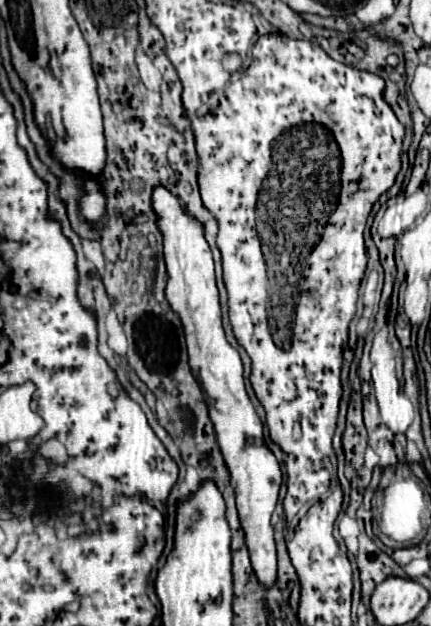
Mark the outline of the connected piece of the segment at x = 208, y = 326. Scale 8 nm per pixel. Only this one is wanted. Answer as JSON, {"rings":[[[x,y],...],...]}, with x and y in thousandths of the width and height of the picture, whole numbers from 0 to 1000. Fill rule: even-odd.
{"rings":[[[364,296],[355,302],[350,321],[355,337],[364,343],[364,363],[378,375],[378,411],[392,439],[383,478],[425,513],[439,580],[462,589],[457,599],[466,609],[476,644],[485,650],[485,666],[499,679],[503,708],[513,714],[522,743],[536,756],[536,772],[550,794],[550,816],[559,842],[568,848],[587,912],[606,931],[633,935],[643,922],[643,887],[629,819],[643,807],[643,791],[657,762],[638,727],[615,714],[610,676],[596,666],[592,650],[568,625],[564,583],[555,564],[527,548],[513,522],[508,465],[499,452],[490,398],[476,382],[476,366],[466,353],[434,340],[429,324],[411,312],[401,312],[383,296]]]}

